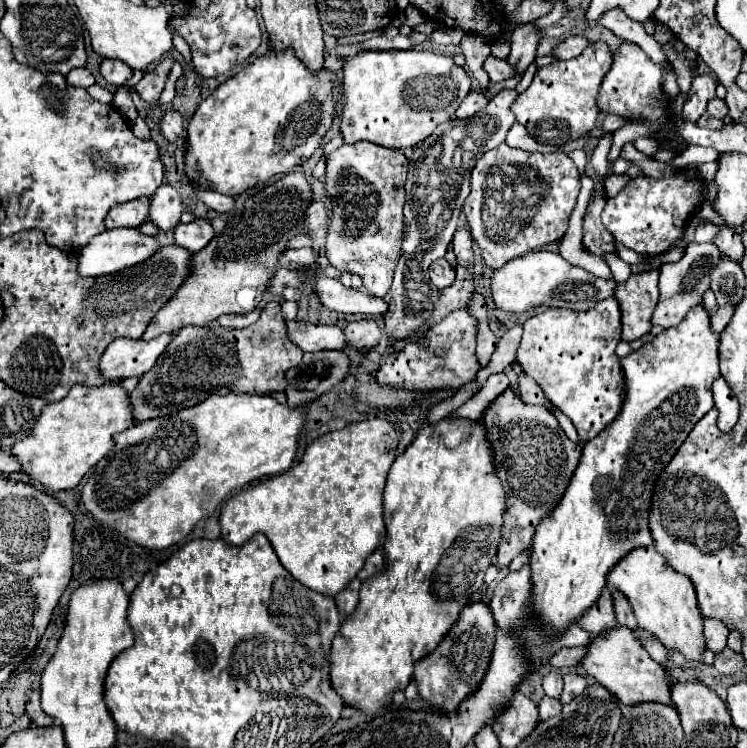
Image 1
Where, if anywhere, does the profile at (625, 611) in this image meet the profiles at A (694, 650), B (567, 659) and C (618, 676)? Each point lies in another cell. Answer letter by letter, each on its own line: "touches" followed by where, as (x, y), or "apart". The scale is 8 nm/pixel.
A: touches (629, 604)
B: apart
C: touches (627, 627)

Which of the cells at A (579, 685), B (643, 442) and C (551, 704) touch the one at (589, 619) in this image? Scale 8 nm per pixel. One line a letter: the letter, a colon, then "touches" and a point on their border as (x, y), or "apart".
A: apart
B: touches (592, 604)
C: apart

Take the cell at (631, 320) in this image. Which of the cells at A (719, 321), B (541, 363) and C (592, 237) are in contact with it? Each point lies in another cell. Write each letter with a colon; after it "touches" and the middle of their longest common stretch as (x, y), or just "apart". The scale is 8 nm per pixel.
A: apart
B: touches (620, 315)
C: apart

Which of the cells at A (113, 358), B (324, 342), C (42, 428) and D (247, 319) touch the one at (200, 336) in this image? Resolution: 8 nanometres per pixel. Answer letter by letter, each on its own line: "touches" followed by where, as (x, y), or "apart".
A: touches (158, 356)
B: touches (290, 340)
C: touches (131, 409)
D: touches (239, 327)

